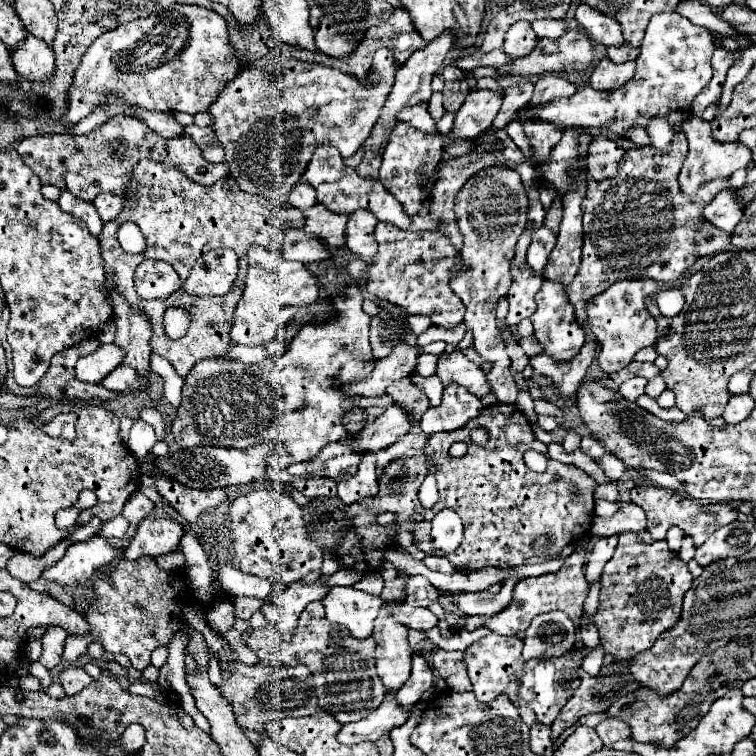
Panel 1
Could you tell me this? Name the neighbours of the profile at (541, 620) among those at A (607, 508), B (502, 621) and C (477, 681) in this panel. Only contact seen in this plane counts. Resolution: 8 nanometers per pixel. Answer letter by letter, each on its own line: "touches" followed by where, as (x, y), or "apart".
A: apart
B: touches (552, 611)
C: touches (540, 658)

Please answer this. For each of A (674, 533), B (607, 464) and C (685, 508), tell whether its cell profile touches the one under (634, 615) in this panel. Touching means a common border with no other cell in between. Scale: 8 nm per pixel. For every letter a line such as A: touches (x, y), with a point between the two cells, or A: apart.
A: touches (669, 548)
B: apart
C: touches (652, 537)

